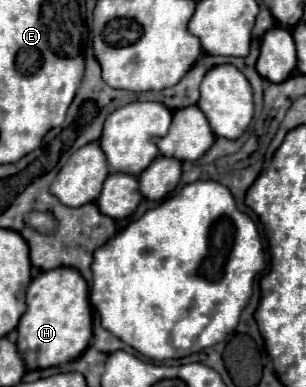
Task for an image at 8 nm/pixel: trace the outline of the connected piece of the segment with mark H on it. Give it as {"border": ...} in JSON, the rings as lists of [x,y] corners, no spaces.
{"border":[[[75,268],[41,272],[27,288],[27,310],[17,326],[17,350],[31,370],[67,364],[83,354],[93,336],[89,290]]]}

